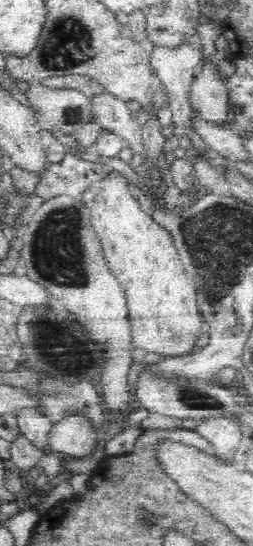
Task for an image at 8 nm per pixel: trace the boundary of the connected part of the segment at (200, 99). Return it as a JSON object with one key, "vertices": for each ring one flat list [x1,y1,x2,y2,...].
{"vertices":[[217,51,213,56,215,59,213,64,203,63,203,72,193,80,189,100,196,117,227,126,225,120,229,116,227,112,230,109,229,90,220,78,217,68,223,56,225,55,222,52]]}

